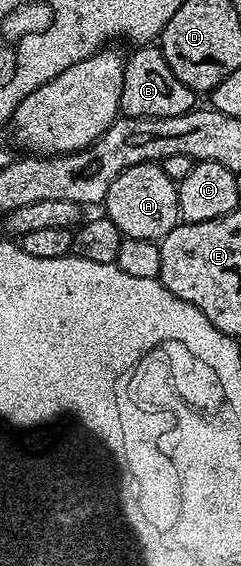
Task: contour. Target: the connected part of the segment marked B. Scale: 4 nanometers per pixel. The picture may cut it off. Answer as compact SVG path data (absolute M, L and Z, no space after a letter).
M143 44L130 55L126 55L123 64L123 83L121 84L121 100L119 109L124 118L164 118L165 116L181 116L185 112L196 109L196 91L190 90L177 76L173 76L173 68L165 60L162 49L155 44Z

